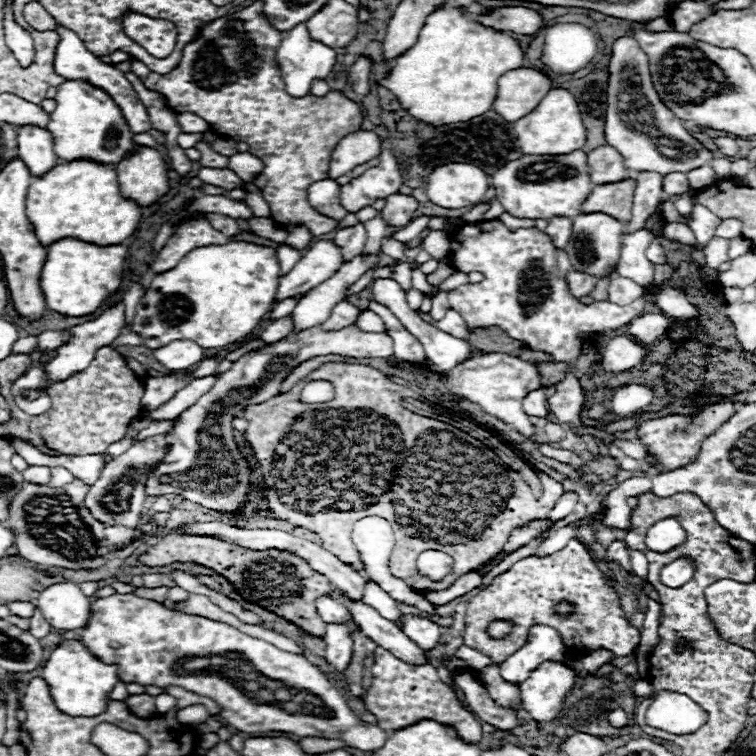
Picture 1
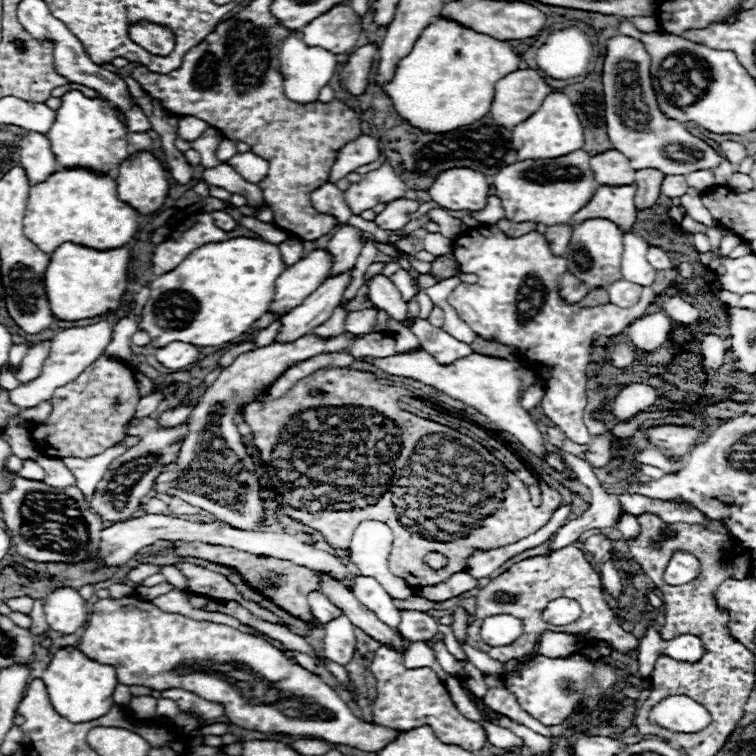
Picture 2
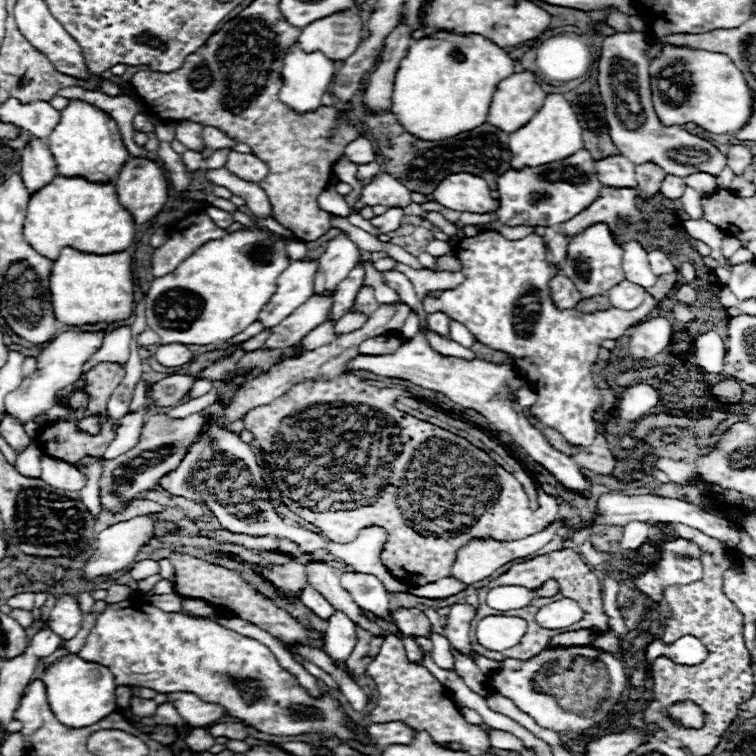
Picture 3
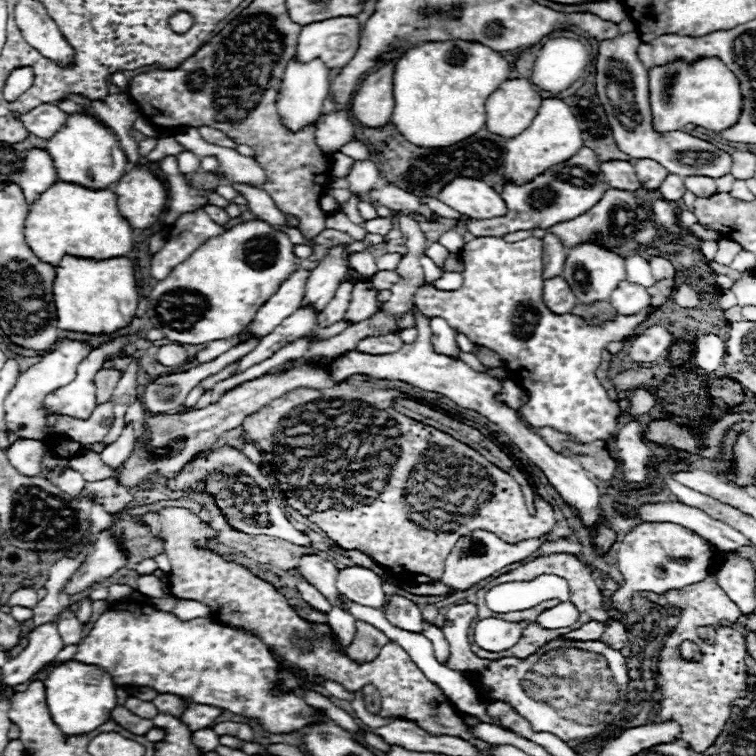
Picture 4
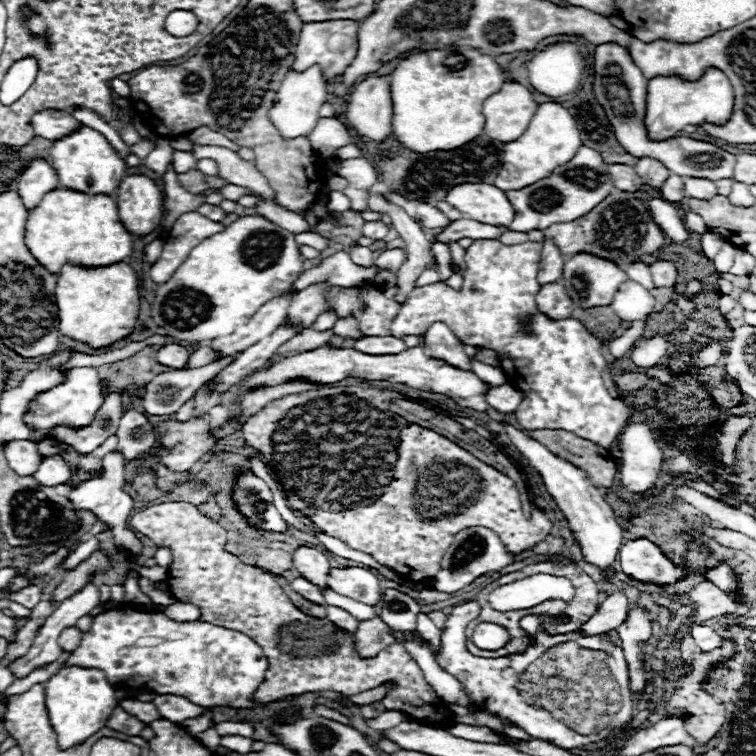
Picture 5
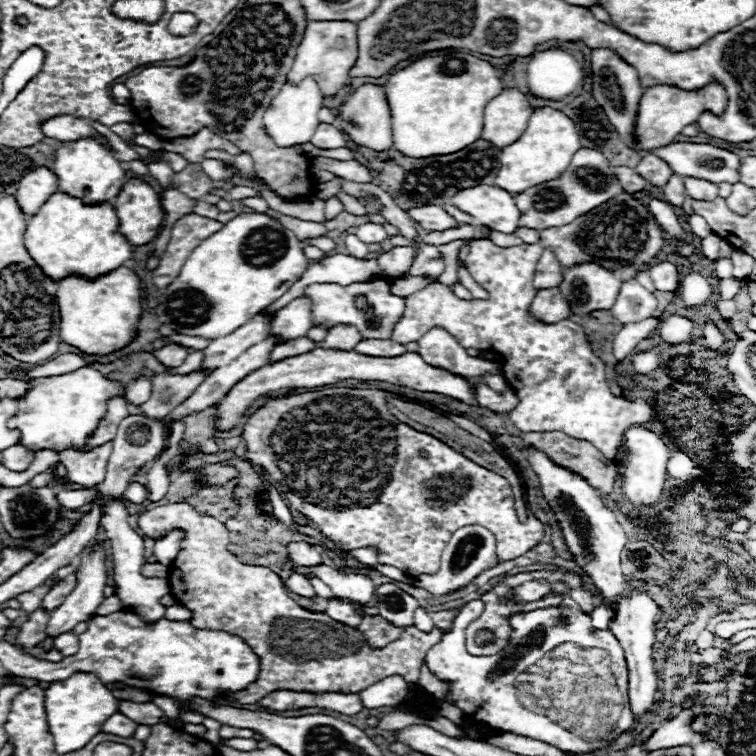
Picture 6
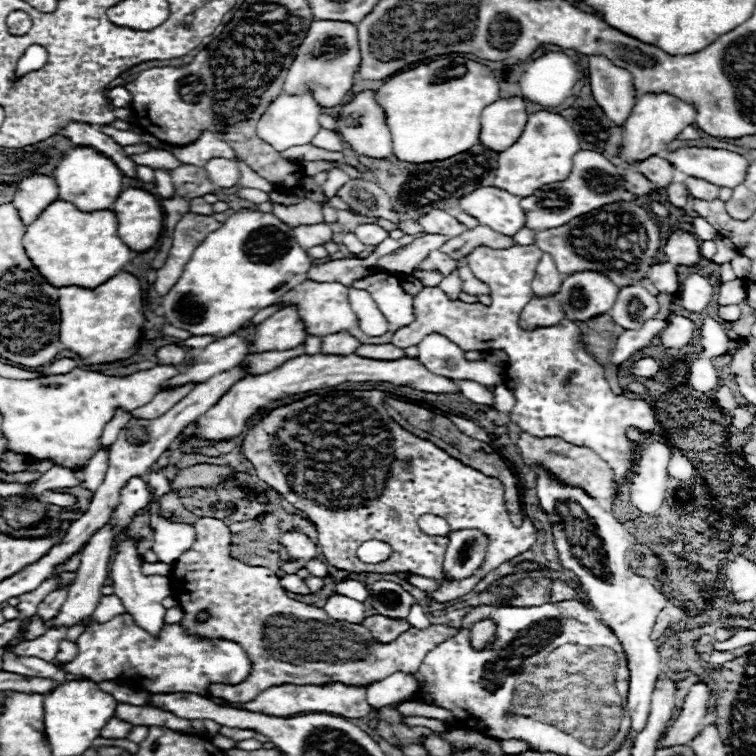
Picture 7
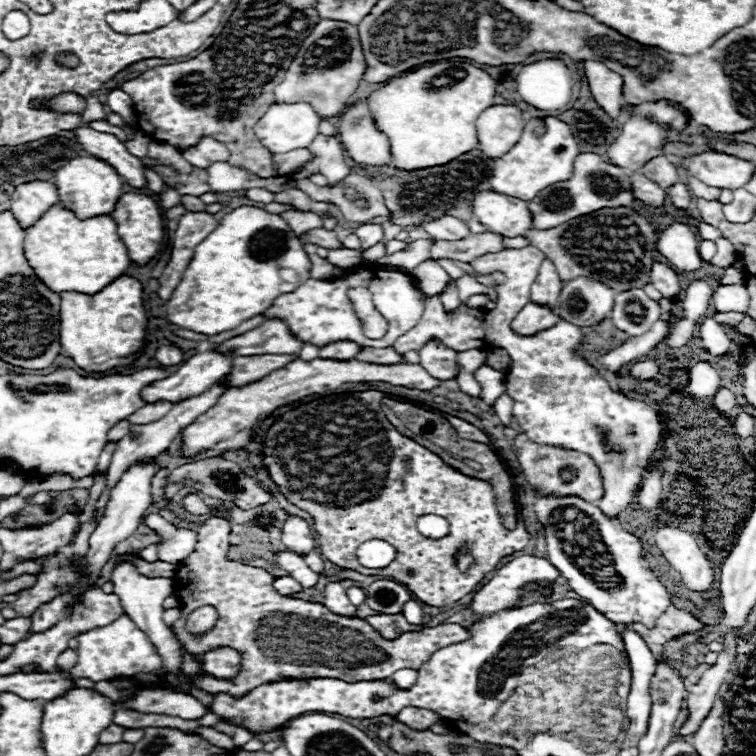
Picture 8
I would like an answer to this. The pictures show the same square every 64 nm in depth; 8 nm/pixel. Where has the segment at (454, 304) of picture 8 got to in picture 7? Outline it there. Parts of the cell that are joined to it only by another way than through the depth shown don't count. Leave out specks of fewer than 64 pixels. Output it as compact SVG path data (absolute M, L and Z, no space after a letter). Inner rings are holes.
M456 269L449 274L444 276L442 282L440 283L440 288L446 293L447 297L451 300L458 300L460 287L462 286L462 281L459 277L459 271Z

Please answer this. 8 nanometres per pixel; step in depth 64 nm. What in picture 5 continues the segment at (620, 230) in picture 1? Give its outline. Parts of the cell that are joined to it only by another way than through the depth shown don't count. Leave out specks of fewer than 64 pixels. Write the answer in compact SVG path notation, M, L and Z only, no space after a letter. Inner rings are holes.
M576 254L564 264L562 284L578 308L594 308L610 306L614 292L618 292L626 278L626 272L610 260L592 254Z

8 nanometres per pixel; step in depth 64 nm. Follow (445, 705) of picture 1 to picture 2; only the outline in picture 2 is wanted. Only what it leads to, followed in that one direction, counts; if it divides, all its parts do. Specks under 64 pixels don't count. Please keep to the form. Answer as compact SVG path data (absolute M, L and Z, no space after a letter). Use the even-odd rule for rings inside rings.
M380 646L376 650L374 662L370 664L370 672L376 678L378 698L374 702L374 724L396 728L396 730L412 730L428 724L434 728L438 740L446 744L458 744L470 752L480 752L486 744L486 732L478 722L466 720L454 706L446 686L436 676L432 668L406 668L402 662L402 652L392 646Z

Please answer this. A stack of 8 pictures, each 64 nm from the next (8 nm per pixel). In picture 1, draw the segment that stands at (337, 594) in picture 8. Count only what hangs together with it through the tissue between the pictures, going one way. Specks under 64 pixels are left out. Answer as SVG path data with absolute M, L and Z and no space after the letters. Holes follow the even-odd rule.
M334 622L326 624L324 642L326 642L326 660L328 660L328 664L332 668L344 672L346 666L350 664L352 646L354 646L348 624L346 622L342 622L342 624L334 624Z

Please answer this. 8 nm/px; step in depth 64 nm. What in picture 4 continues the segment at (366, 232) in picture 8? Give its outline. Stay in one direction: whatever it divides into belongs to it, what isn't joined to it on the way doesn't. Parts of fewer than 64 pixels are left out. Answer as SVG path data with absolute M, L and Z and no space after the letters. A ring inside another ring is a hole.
M394 216L374 218L374 220L368 220L368 222L364 224L364 230L366 230L368 234L380 234L380 236L388 234L392 228L394 228Z

